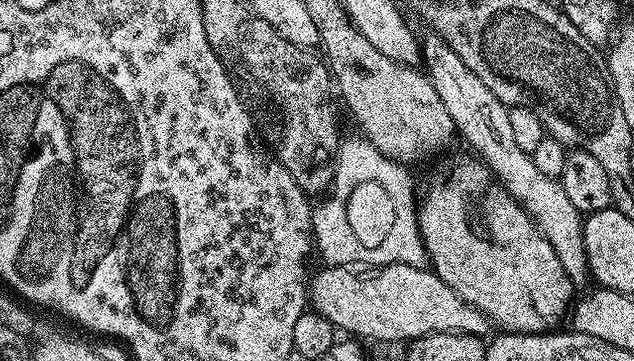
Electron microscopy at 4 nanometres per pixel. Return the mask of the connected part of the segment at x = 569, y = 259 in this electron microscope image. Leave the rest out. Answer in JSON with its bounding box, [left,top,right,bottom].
[421,32,592,288]

